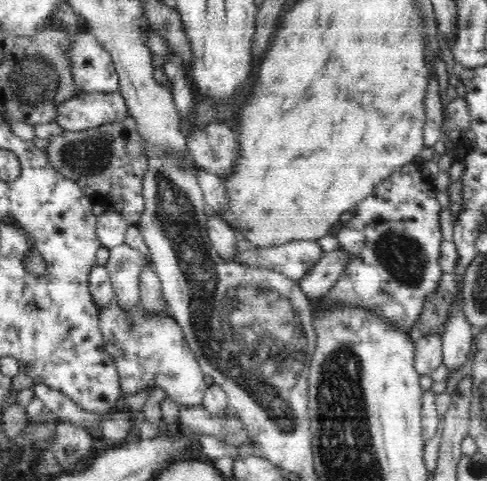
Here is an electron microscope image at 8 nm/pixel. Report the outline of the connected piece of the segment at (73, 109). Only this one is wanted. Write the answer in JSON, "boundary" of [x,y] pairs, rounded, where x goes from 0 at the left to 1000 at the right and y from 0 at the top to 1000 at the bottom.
{"boundary":[[[175,195],[136,206],[117,222],[111,249],[136,272],[177,272],[253,252],[265,239],[255,202],[234,195]]]}

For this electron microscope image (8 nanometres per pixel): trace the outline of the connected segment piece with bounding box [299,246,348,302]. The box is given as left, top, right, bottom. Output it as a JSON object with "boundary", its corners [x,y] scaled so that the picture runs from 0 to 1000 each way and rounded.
{"boundary":[[[702,511],[665,526],[641,561],[614,584],[616,601],[639,628],[659,624],[702,574],[713,549],[715,522]]]}

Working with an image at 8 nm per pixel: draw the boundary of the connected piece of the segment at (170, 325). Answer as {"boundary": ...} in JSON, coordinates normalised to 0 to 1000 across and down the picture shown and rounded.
{"boundary":[[[232,626],[222,638],[205,640],[201,661],[214,721],[238,755],[248,821],[255,827],[310,802],[337,809],[341,823],[361,840],[382,846],[415,842],[427,798],[419,792],[415,767],[407,761],[374,684],[349,651],[306,653],[287,632],[279,632],[275,649],[259,651]]]}

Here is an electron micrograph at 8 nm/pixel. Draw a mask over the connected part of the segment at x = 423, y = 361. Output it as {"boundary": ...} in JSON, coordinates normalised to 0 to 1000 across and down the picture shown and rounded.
{"boundary":[[[899,692],[877,694],[852,705],[850,765],[862,782],[879,780],[910,757],[910,711]]]}

